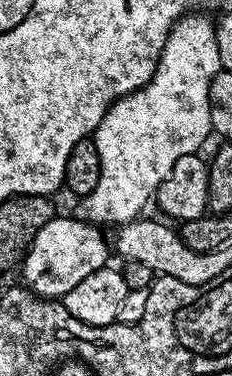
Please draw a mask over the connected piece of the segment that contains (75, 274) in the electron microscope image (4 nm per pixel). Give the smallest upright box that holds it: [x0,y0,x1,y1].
[21,215,109,298]

